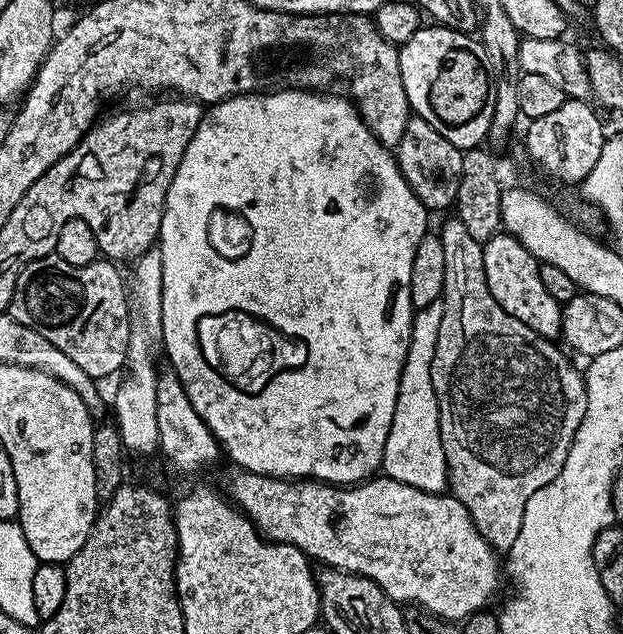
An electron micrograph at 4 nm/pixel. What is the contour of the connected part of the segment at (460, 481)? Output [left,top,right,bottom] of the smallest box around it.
[431,216,587,552]

